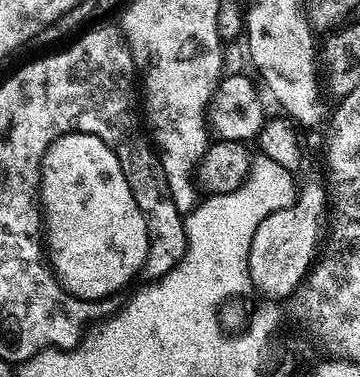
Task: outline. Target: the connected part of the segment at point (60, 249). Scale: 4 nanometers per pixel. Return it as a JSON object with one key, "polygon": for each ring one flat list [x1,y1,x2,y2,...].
{"polygon":[[73,131,70,134,64,134,56,138,50,146,47,147,43,155,43,163,40,166,40,203,42,214,42,235,44,238,44,248,46,259,53,271,53,275,62,285,64,291,70,292,72,296,78,296,79,299,97,301,118,290,126,283,130,282,134,275,138,275,148,257,149,241,151,235,148,229,147,216,141,211,134,198,134,193,130,189,130,183,124,175,120,158,107,143,107,140,98,137,96,134,82,134,80,131]]}

